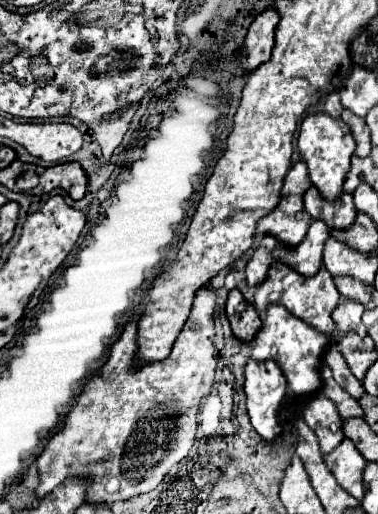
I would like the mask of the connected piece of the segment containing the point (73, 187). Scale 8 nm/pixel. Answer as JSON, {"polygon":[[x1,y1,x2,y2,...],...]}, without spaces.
{"polygon":[[77,161,57,163,53,167,35,167,39,177,37,187,33,187,33,195,49,193,51,189,65,189,73,199,81,199,87,191,87,175]]}

